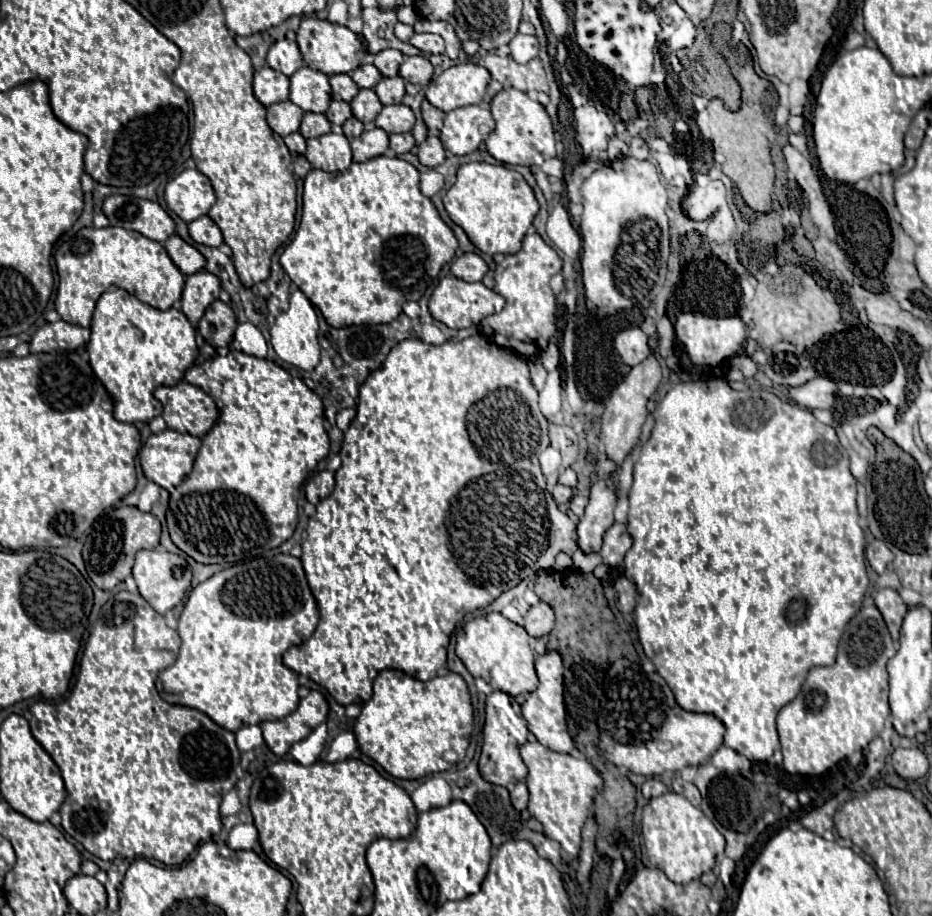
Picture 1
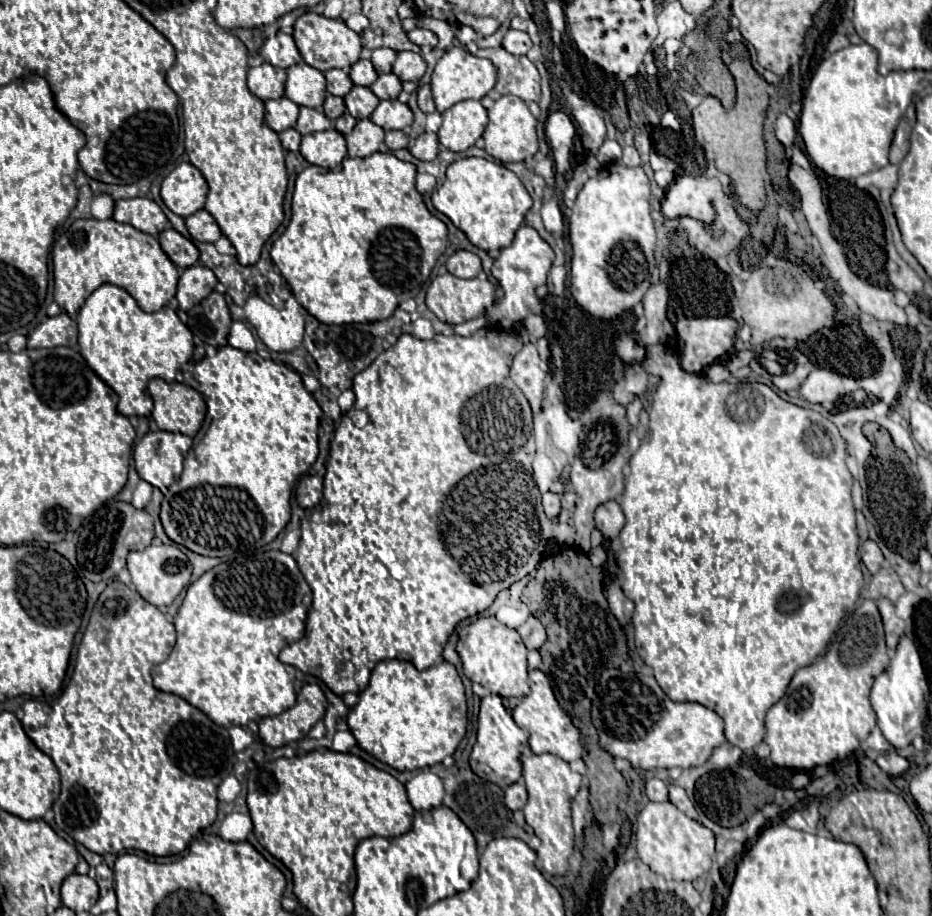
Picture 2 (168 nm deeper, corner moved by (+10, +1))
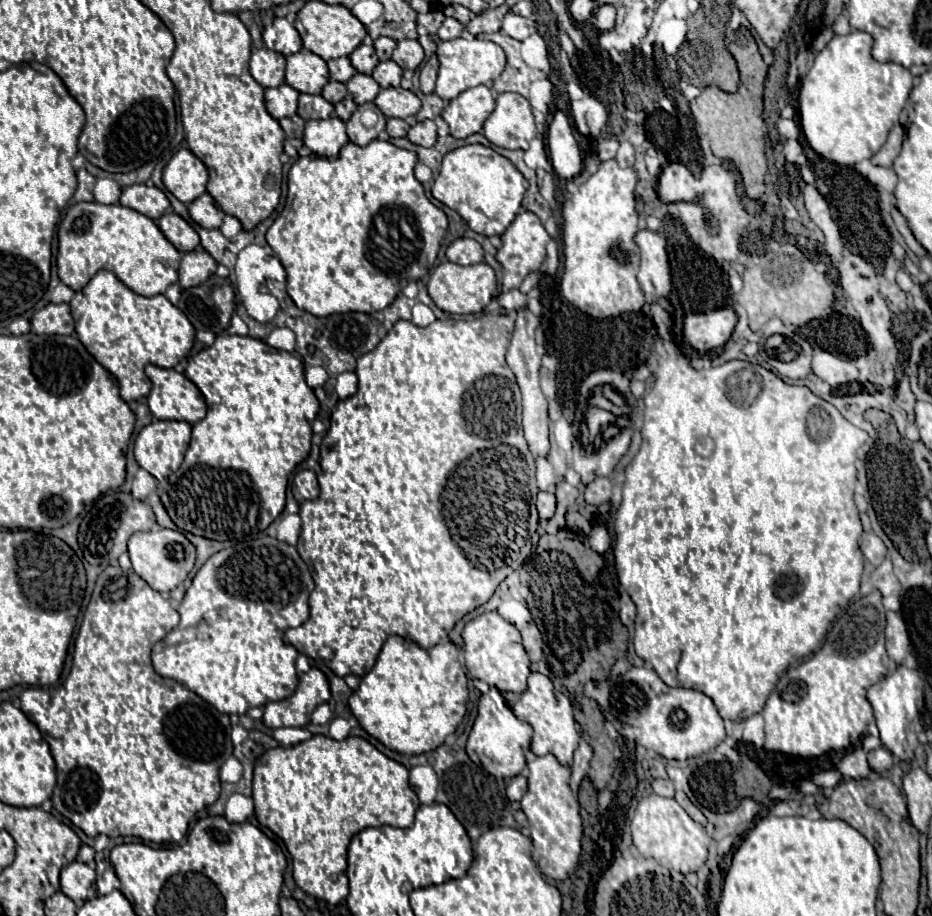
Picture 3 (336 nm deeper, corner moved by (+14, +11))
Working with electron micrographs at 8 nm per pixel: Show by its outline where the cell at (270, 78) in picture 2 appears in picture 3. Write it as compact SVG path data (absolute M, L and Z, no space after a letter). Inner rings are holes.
M268 48L254 50L250 58L250 74L264 88L284 84L284 68L286 68L286 58L280 52Z

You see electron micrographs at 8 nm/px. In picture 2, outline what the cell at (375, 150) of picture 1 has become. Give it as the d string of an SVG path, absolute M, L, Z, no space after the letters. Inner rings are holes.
M368 118L358 120L354 130L346 136L346 142L348 142L348 156L352 158L370 156L380 150L380 144L384 142L384 130Z

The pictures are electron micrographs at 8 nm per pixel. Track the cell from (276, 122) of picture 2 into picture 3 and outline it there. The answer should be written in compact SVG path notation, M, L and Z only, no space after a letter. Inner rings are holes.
M288 84L266 88L266 108L276 120L294 116L298 108L298 92Z

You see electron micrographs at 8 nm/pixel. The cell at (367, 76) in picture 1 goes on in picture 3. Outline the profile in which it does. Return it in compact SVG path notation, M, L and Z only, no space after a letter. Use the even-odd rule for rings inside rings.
M358 46L352 54L350 54L350 60L352 60L352 66L362 72L362 74L370 74L374 70L374 66L380 62L378 56L376 56L376 50L374 46Z

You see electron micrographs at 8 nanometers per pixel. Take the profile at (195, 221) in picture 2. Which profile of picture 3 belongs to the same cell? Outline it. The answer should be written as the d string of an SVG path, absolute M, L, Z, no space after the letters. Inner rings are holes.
M208 192L202 194L200 198L196 198L194 202L190 202L188 210L190 210L192 220L198 222L202 228L208 228L208 230L210 228L220 228L224 216L226 216Z

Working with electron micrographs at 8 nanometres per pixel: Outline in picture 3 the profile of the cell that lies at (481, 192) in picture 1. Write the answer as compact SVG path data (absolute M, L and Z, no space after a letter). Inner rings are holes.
M468 144L450 150L444 156L440 174L432 186L432 196L456 210L474 232L484 236L500 236L516 218L526 188L528 180L524 180L508 158L482 144Z

